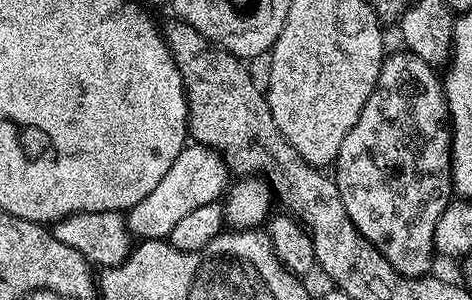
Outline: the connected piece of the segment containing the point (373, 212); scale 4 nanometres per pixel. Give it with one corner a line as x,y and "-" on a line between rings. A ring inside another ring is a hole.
406,51
388,52
383,58
377,87
373,87
373,95
369,95
365,107
361,107
353,131
345,135
333,166
335,186
341,191
341,203
345,203
349,219
353,219
357,231
385,255
393,271
402,277
425,277
432,272
433,231
453,197
451,123
443,85
435,73
436,70
417,55

